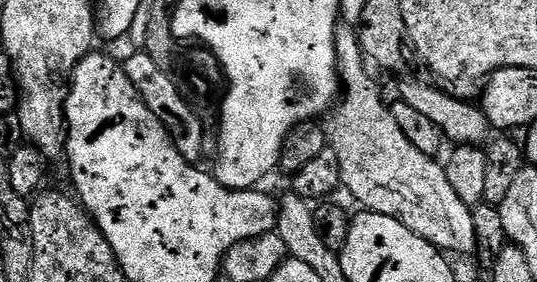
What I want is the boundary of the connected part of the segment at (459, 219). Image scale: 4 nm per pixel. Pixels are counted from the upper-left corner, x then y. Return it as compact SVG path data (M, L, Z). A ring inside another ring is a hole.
M354 26L336 27L335 48L339 58L341 98L330 112L325 130L329 150L337 157L337 165L341 165L342 186L345 191L347 187L348 193L360 203L360 208L393 217L393 221L401 221L405 229L417 233L417 237L429 241L444 253L456 251L459 255L467 255L471 251L472 254L476 250L472 208L461 201L461 197L457 197L457 192L453 190L453 185L449 185L446 166L438 158L421 153L421 149L417 149L417 145L413 145L411 139L405 137L405 129L397 125L397 117L393 117L388 100L383 100L374 77L367 72L369 63Z

